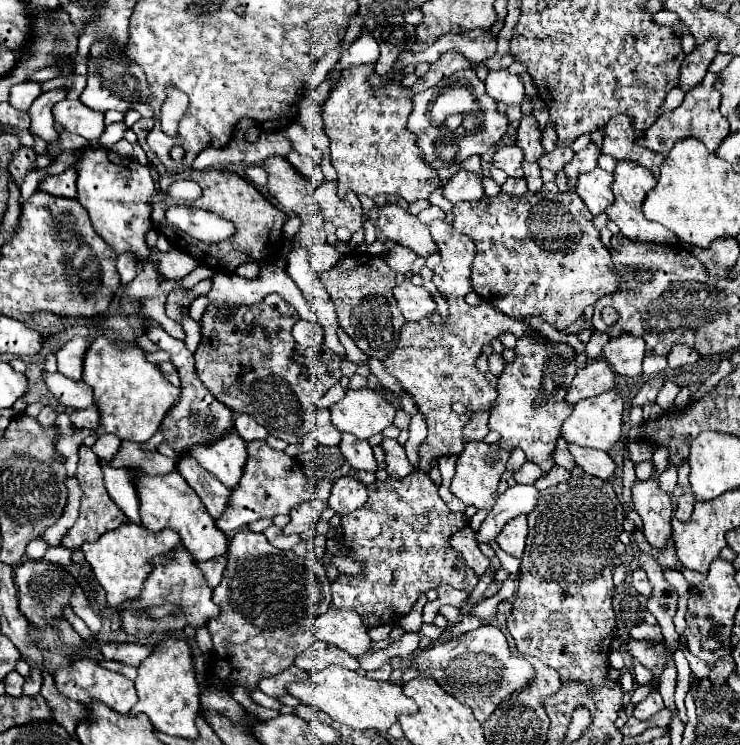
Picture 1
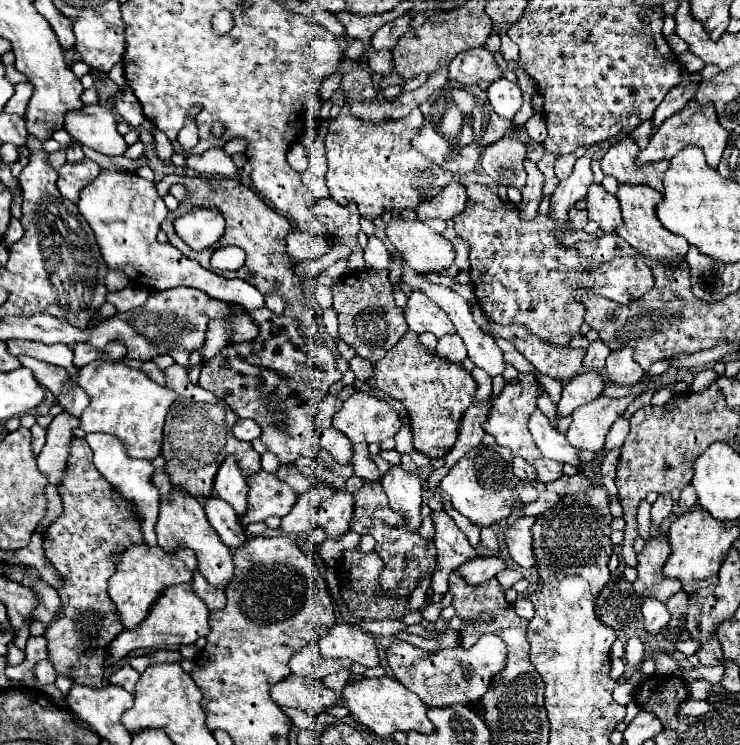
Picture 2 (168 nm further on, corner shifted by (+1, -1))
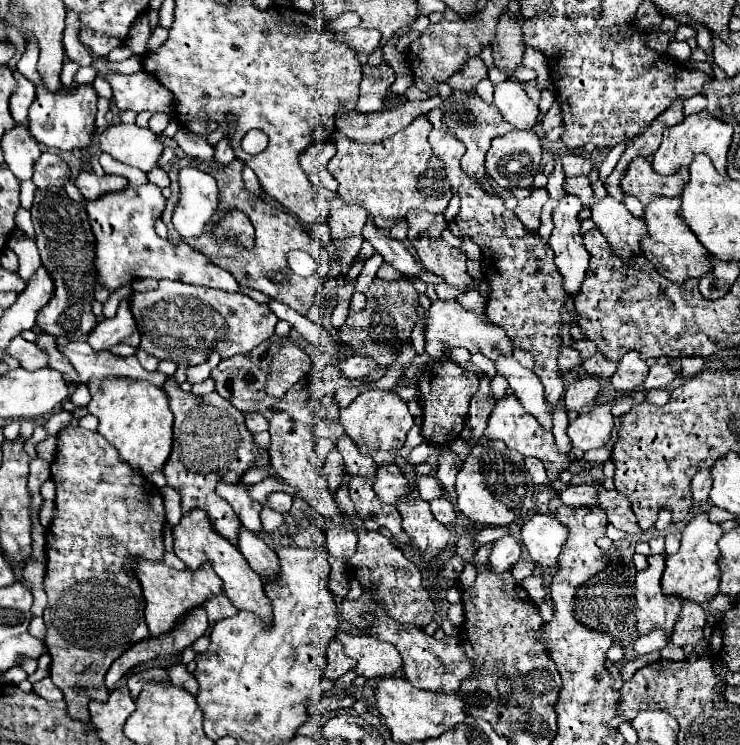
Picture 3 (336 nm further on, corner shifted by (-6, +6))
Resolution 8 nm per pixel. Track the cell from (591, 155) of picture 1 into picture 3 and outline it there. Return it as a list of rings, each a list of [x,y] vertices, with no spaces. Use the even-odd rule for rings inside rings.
[[[566,195],[560,199],[558,207],[554,209],[554,231],[550,237],[550,247],[556,255],[554,261],[564,279],[562,287],[570,297],[580,293],[590,261],[590,253],[580,237],[580,209],[582,203],[578,197]]]

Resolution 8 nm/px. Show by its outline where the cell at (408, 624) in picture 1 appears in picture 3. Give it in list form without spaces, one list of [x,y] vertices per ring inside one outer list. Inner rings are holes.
[[[438,497],[438,499],[432,499],[430,501],[430,511],[432,511],[432,515],[440,521],[440,523],[444,523],[444,525],[450,525],[450,523],[456,523],[456,509],[454,509],[454,505],[446,499],[446,497]]]

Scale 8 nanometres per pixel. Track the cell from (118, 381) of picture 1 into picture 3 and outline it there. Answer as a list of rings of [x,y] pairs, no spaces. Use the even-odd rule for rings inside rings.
[[[92,379],[88,389],[92,395],[88,411],[98,417],[96,431],[116,447],[120,459],[144,477],[160,471],[172,449],[174,415],[168,407],[168,395],[146,381],[128,379]]]

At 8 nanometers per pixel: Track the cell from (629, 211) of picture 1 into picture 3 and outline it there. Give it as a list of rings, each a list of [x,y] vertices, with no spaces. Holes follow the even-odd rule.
[[[654,197],[652,205],[648,205],[646,209],[644,219],[650,237],[642,241],[642,249],[660,275],[664,275],[672,283],[682,285],[686,279],[700,279],[706,273],[712,273],[708,251],[700,245],[700,241],[696,241],[696,237],[692,237],[692,231],[680,217],[680,197]]]

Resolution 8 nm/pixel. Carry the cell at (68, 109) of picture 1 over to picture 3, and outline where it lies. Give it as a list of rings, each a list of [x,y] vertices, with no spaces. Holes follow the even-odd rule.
[[[124,123],[112,125],[108,131],[100,133],[100,147],[116,161],[138,167],[146,173],[158,167],[158,159],[164,149],[158,135],[148,127]]]

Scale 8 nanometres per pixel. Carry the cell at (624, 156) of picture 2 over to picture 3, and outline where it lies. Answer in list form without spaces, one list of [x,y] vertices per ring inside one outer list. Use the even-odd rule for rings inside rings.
[[[636,161],[636,165],[632,165],[632,169],[628,169],[628,173],[624,175],[622,189],[626,195],[638,197],[642,205],[646,207],[658,195],[680,197],[688,181],[690,181],[688,169],[680,169],[680,173],[672,177],[664,177],[664,175],[654,173],[648,161]]]

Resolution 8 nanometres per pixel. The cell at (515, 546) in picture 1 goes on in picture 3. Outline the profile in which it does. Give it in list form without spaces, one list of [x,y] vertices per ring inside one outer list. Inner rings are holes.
[[[532,515],[532,519],[522,525],[522,543],[540,567],[558,565],[558,555],[566,539],[568,529],[550,515]]]

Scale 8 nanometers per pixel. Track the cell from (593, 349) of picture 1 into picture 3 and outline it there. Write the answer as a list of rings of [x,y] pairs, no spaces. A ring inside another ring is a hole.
[[[594,353],[590,359],[586,359],[582,363],[582,369],[590,377],[608,379],[608,377],[612,377],[616,373],[616,363],[614,361],[608,361],[602,353]]]

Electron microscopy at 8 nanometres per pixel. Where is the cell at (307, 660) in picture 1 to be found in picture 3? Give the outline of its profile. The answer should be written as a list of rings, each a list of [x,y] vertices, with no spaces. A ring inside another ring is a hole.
[[[330,641],[330,645],[328,645],[328,665],[326,665],[324,677],[328,677],[330,681],[336,681],[346,671],[352,671],[354,667],[356,667],[356,661],[352,661],[352,657],[344,655],[344,645],[340,641]]]

